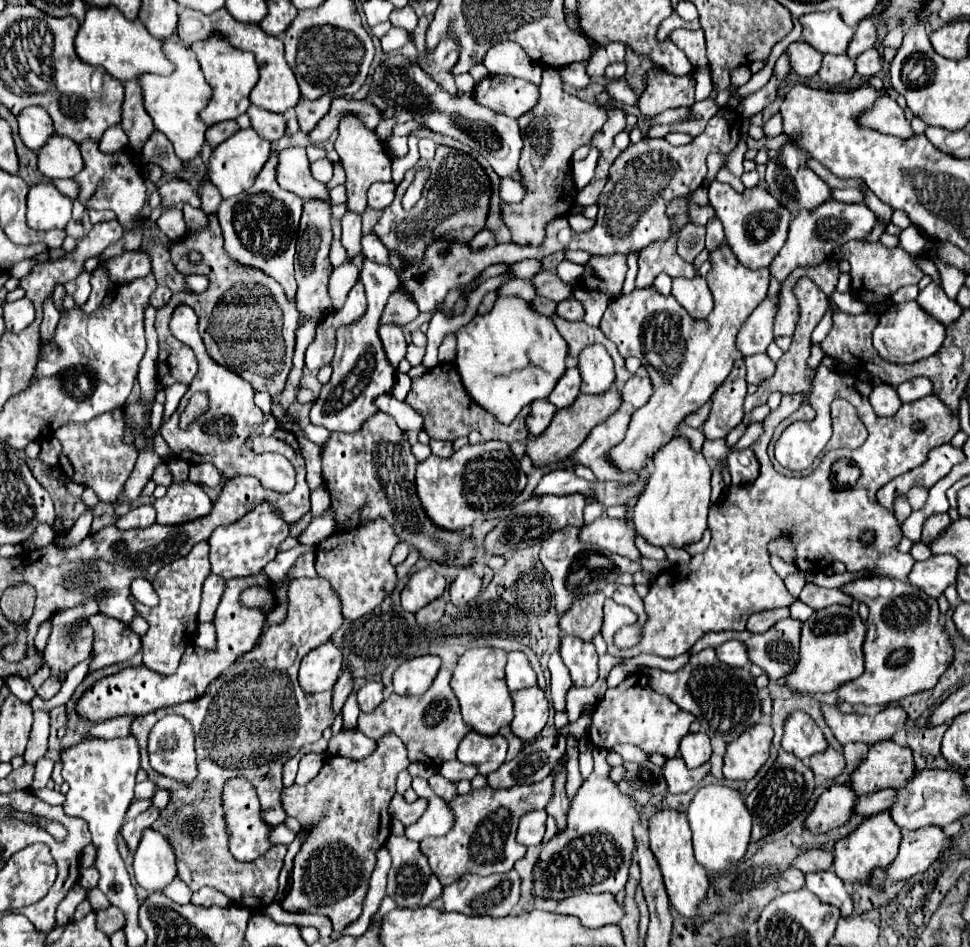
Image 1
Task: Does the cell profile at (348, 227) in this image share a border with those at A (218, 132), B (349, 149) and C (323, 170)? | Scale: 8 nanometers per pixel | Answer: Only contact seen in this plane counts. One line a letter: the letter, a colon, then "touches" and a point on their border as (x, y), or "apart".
A: apart
B: touches (355, 211)
C: apart

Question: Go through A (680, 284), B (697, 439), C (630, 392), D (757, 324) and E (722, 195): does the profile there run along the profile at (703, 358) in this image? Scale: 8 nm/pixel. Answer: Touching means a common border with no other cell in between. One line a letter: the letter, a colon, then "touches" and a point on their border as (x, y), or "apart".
A: touches (688, 312)
B: touches (677, 425)
C: touches (649, 397)
D: touches (742, 324)
E: touches (740, 261)

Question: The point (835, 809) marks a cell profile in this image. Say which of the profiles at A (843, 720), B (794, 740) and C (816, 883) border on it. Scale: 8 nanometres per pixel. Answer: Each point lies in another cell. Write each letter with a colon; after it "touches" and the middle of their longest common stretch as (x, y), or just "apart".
A: apart
B: apart
C: apart

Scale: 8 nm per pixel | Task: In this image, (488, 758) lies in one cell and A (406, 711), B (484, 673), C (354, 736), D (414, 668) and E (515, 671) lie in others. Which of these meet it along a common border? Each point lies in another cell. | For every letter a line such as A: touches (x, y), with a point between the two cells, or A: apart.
A: touches (459, 743)
B: touches (485, 735)
C: apart
D: apart
E: apart

